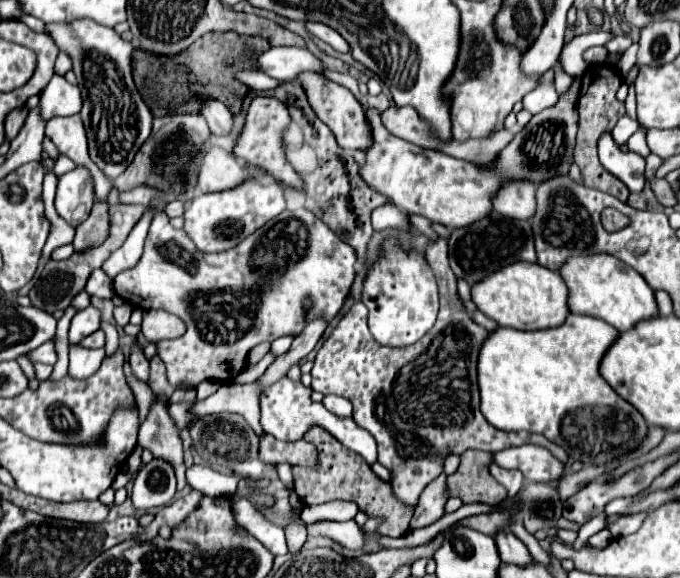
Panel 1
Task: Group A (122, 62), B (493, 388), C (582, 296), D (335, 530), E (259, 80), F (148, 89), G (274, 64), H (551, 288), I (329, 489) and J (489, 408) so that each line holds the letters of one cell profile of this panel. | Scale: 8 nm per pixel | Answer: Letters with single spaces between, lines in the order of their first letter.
A
B J
C
D
E
F
G
H
I

